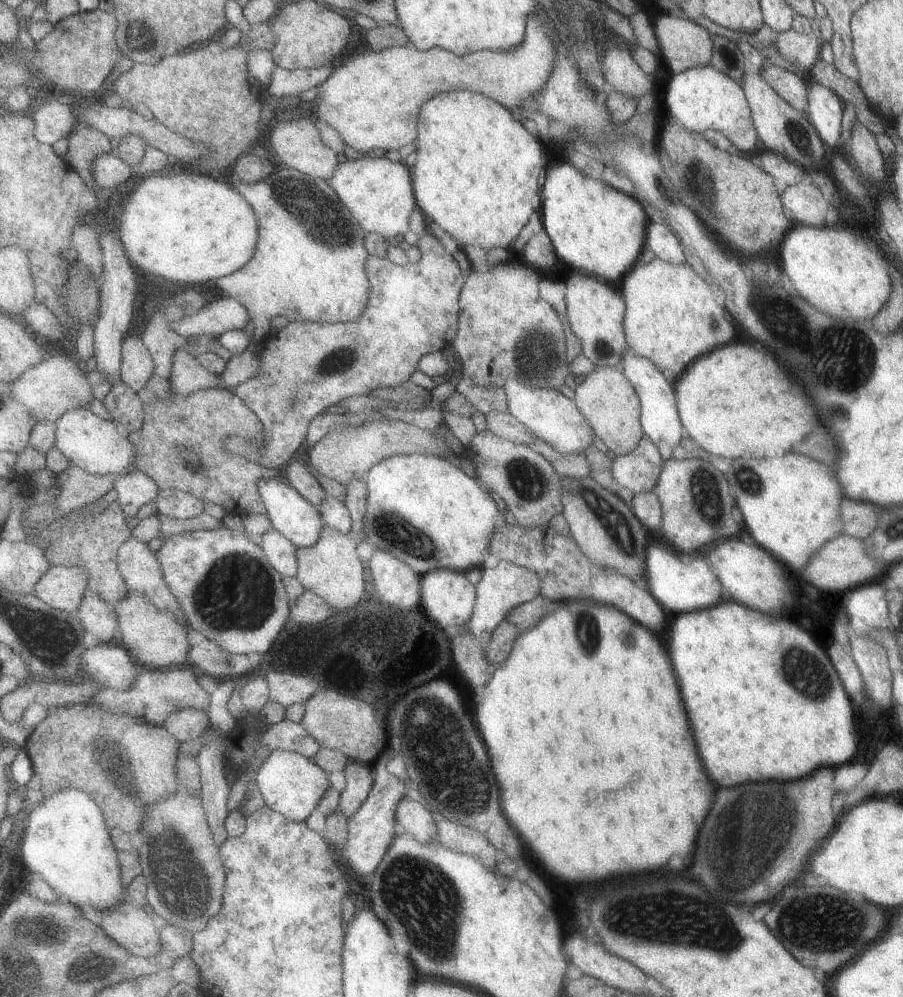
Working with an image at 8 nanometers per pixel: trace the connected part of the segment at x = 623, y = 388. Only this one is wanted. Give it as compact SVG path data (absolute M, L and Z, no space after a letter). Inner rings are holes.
M595 368L591 376L583 376L577 382L577 388L573 392L579 408L591 420L591 426L597 432L597 438L603 440L603 444L609 448L609 452L619 458L619 456L629 456L633 454L641 440L645 438L643 430L643 404L641 396L635 390L635 384L627 378L623 368Z

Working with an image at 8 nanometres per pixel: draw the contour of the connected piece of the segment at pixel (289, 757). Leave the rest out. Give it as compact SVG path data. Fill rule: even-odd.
M289 750L271 752L267 756L267 762L257 770L255 780L263 790L267 806L285 814L293 822L305 822L331 790L327 770L323 770L315 760Z

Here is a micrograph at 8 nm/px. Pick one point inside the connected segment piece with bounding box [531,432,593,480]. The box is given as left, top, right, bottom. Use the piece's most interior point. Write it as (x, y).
(577, 466)

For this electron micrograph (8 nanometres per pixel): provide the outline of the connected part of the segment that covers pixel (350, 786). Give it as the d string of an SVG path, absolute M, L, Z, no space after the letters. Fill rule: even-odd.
M351 760L349 768L345 770L345 778L347 778L347 786L341 792L341 812L351 818L355 816L363 804L369 800L369 794L375 786L375 770L369 764L361 764Z

